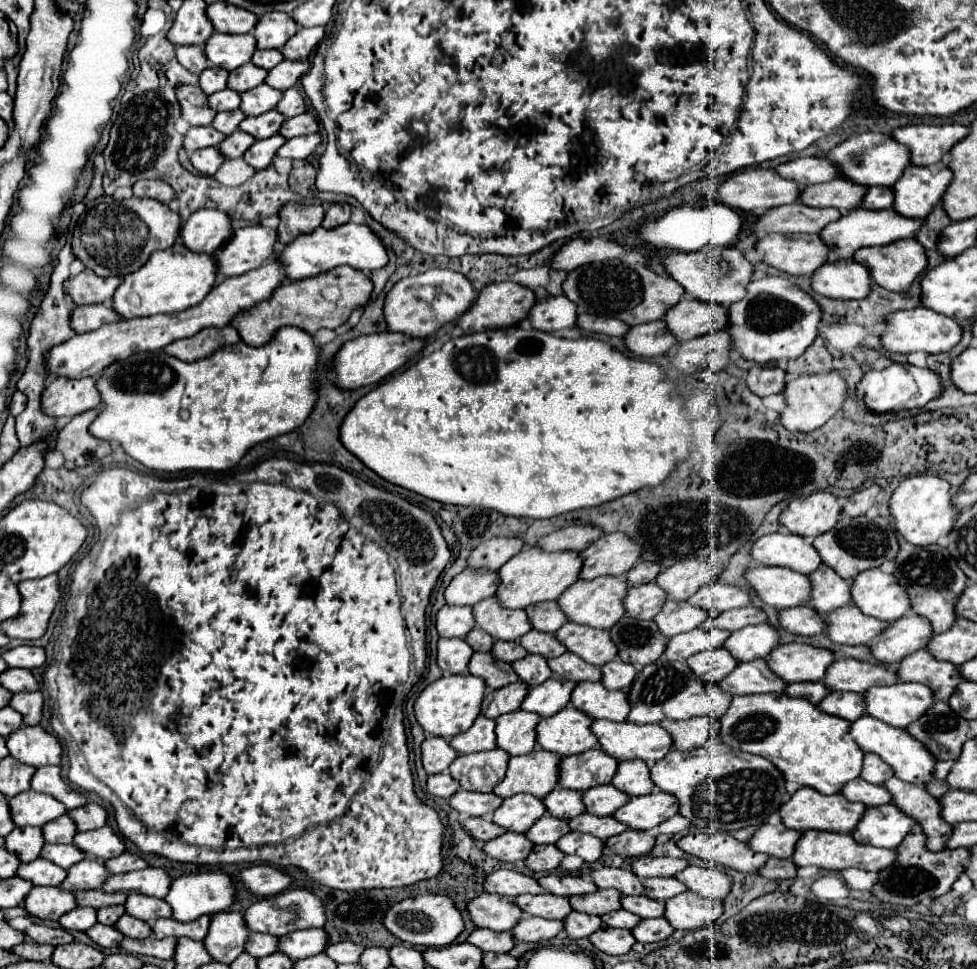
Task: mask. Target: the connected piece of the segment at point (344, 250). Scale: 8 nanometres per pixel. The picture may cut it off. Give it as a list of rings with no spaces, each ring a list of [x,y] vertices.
[[[342,224],[338,228],[326,230],[326,228],[316,228],[310,234],[300,234],[294,242],[286,244],[282,252],[276,256],[278,262],[282,262],[284,274],[288,280],[302,280],[308,276],[316,276],[320,272],[332,270],[334,266],[352,266],[360,272],[372,272],[388,262],[388,254],[380,238],[366,226],[366,224]]]

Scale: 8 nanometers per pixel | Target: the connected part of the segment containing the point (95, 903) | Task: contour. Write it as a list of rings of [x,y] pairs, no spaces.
[[[86,890],[82,894],[76,894],[78,906],[92,906],[92,908],[102,908],[102,906],[112,906],[112,904],[122,904],[126,902],[126,894],[108,894],[104,890]]]

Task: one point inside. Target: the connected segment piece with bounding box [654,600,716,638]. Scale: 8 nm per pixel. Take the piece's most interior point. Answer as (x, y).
(676, 617)

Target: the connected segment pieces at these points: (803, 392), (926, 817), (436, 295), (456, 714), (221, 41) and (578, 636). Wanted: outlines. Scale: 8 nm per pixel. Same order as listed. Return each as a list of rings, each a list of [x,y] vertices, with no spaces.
[[[828,372],[822,376],[798,376],[796,380],[786,382],[782,396],[786,400],[784,410],[780,412],[780,422],[790,432],[812,432],[826,424],[834,412],[842,408],[846,396],[846,382],[838,372]]]
[[[890,778],[884,782],[884,786],[890,790],[894,804],[906,814],[910,814],[914,820],[920,822],[924,828],[924,834],[928,836],[926,846],[928,850],[940,852],[946,850],[946,842],[950,838],[952,826],[946,824],[942,818],[940,802],[932,794],[928,794],[926,788],[920,788],[916,784],[908,784],[900,778]]]
[[[432,268],[422,274],[402,278],[392,286],[384,300],[384,320],[390,332],[400,332],[410,338],[426,338],[464,314],[474,298],[476,290],[466,276],[452,270]]]
[[[472,674],[442,676],[440,680],[426,686],[426,690],[418,696],[418,700],[414,704],[416,720],[420,722],[424,732],[450,740],[456,734],[468,730],[474,724],[474,720],[480,716],[480,706],[482,706],[484,694],[486,694],[486,682],[478,676],[472,676]]]
[[[214,32],[210,40],[204,46],[206,58],[220,68],[226,68],[228,72],[236,70],[238,66],[250,62],[254,50],[256,50],[256,38],[252,34],[222,34]]]
[[[568,622],[556,632],[556,636],[564,646],[568,646],[570,652],[582,656],[594,666],[604,666],[618,656],[618,648],[612,642],[608,630],[594,630],[592,626]]]

